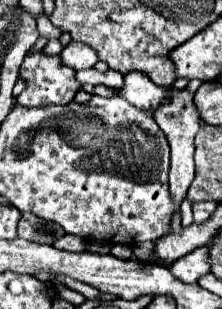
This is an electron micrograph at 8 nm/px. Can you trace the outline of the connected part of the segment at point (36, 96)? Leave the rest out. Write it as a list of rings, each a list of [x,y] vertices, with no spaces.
[[[27,55],[21,65],[21,77],[27,81],[27,89],[17,97],[17,103],[23,107],[65,105],[79,89],[75,71],[61,65],[59,55]]]

